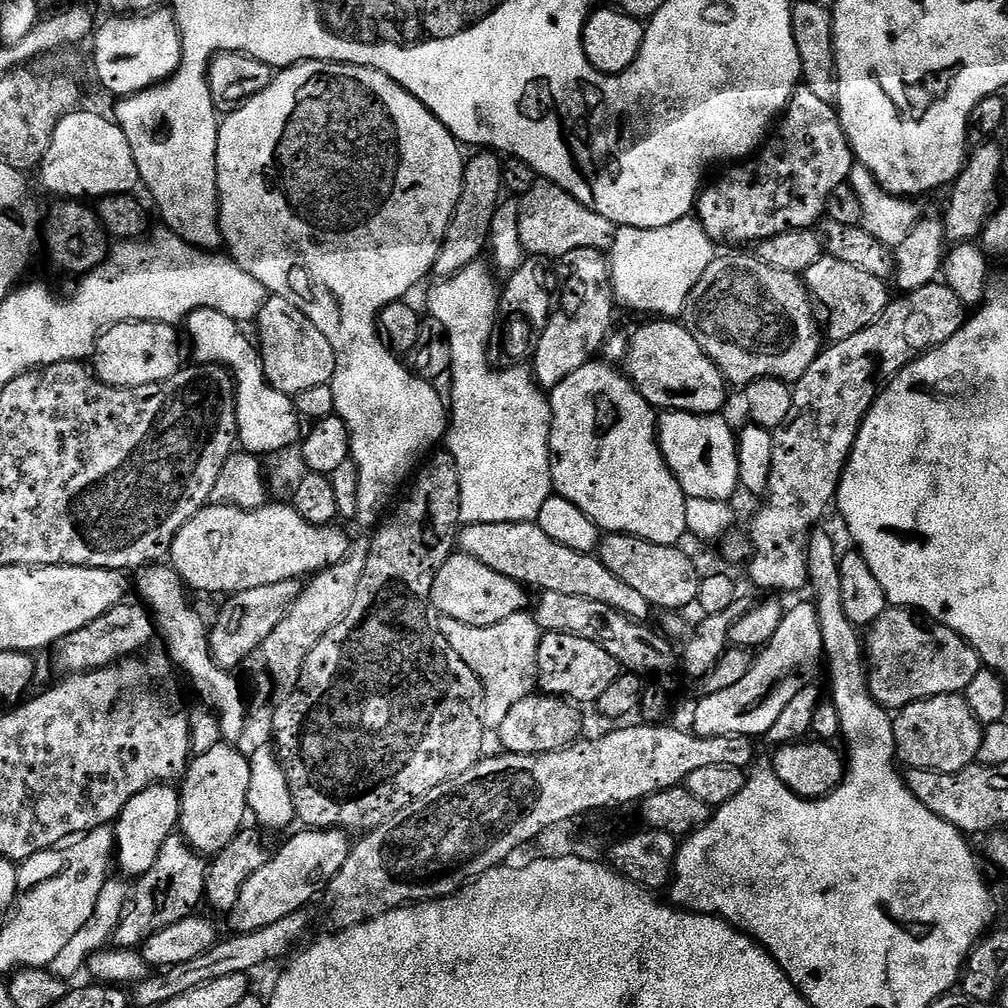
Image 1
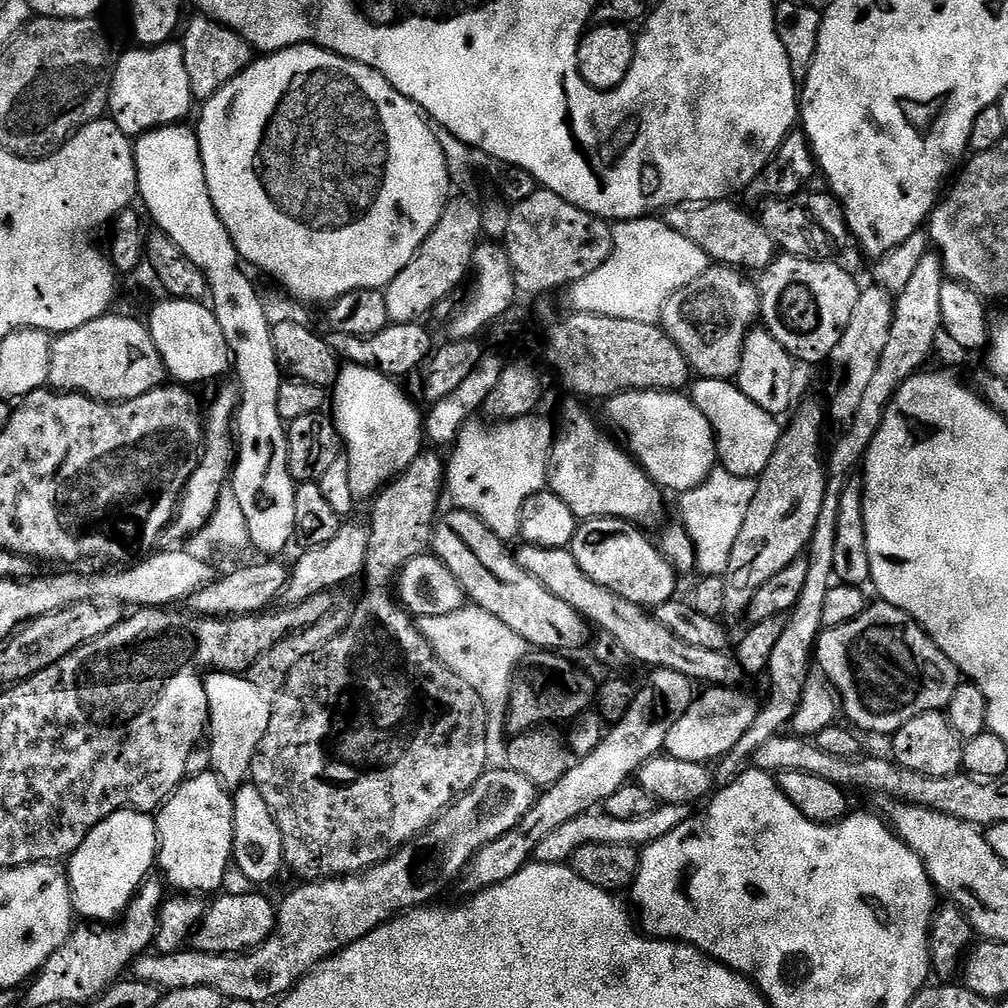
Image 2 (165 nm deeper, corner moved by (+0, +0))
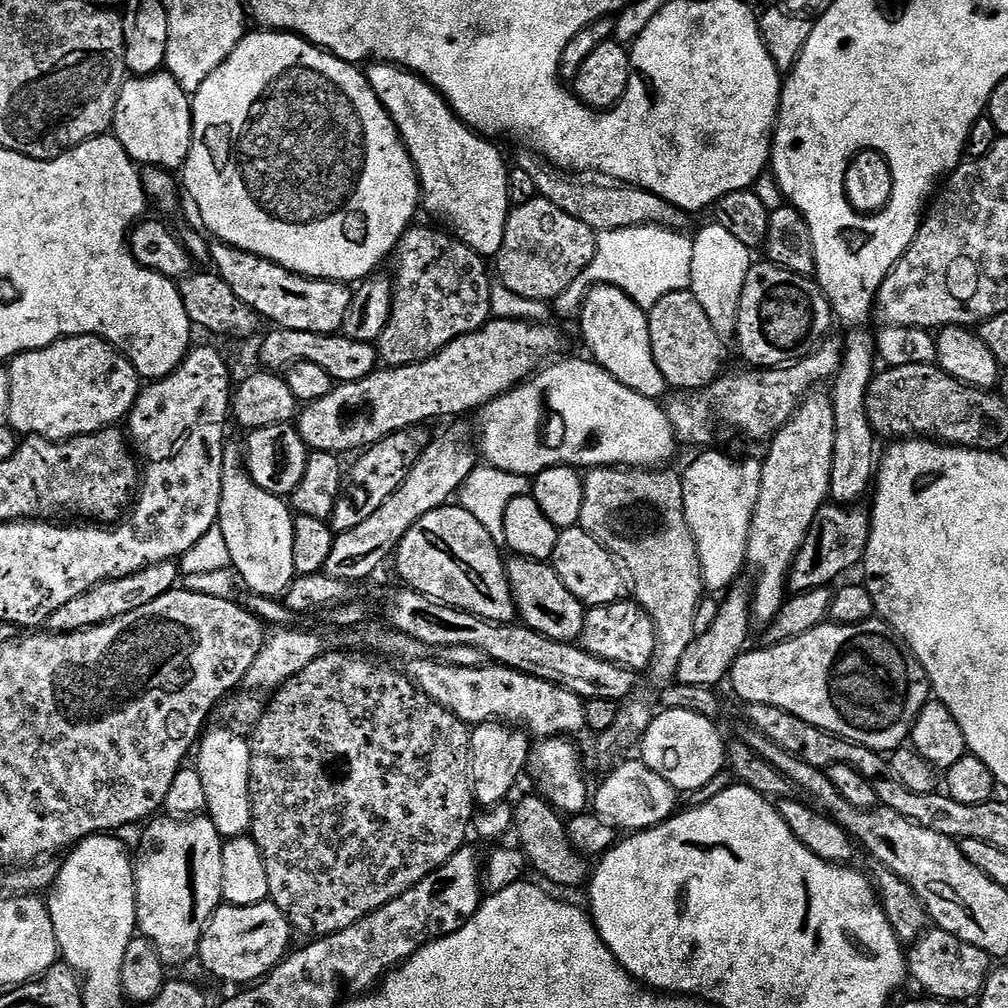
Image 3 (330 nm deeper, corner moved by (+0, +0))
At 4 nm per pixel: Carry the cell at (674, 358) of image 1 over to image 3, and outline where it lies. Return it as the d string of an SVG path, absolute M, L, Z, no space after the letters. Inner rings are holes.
M489 319L488 323L478 330L454 338L454 342L450 342L422 362L401 368L384 366L358 382L337 383L332 392L326 394L326 398L305 403L299 409L294 427L300 433L302 442L311 451L356 454L390 434L407 432L410 428L427 425L427 420L436 420L439 416L464 416L472 411L475 413L517 384L524 383L541 367L542 362L561 355L560 332L556 328L551 328L552 326L548 322L534 324L531 320Z

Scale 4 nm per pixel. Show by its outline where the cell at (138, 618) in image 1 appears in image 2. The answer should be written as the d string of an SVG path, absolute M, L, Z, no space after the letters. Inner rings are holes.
M268 558L263 562L265 564L248 564L245 568L236 568L233 572L228 572L225 576L217 575L206 586L202 586L193 596L188 597L186 608L193 616L204 616L209 620L227 620L234 616L254 616L261 612L269 611L269 608L278 600L278 597L284 591L284 585L288 582L290 575L287 567L283 568L279 564L279 559Z

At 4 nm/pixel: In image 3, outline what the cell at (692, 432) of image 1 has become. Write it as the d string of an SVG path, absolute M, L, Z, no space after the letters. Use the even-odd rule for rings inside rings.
M591 359L584 360L564 360L549 363L547 366L541 367L539 371L528 377L522 384L517 384L510 391L505 392L503 396L492 400L489 404L484 405L480 416L480 452L485 456L487 463L493 468L509 472L510 474L518 474L534 478L542 470L547 468L559 468L561 466L575 466L580 470L591 470L594 468L607 468L609 466L623 466L628 470L652 470L657 466L664 466L668 459L675 454L678 449L678 441L674 430L668 421L667 411L657 401L646 398L642 394L638 394L634 390L630 390L630 386L622 386L622 382L618 382L613 378L605 368L601 368L599 364Z

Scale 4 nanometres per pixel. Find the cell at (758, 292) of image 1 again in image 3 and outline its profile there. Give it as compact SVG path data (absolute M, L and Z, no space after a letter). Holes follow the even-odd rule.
M690 290L666 294L666 298L659 300L648 312L648 329L654 362L673 389L699 390L713 384L721 375L721 337L710 326L706 310L698 306L698 298Z

